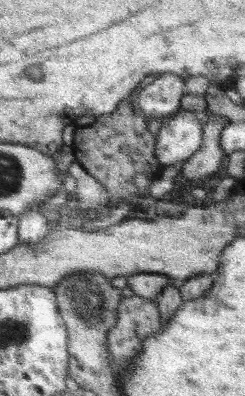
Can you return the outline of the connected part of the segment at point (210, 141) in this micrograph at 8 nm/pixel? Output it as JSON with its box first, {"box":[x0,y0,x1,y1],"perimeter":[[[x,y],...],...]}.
{"box":[180,120,227,179],"perimeter":[[[219,120],[205,121],[203,129],[203,144],[199,151],[184,162],[180,171],[183,179],[203,179],[217,172],[225,158],[224,150],[220,146],[220,135],[227,124]]]}

